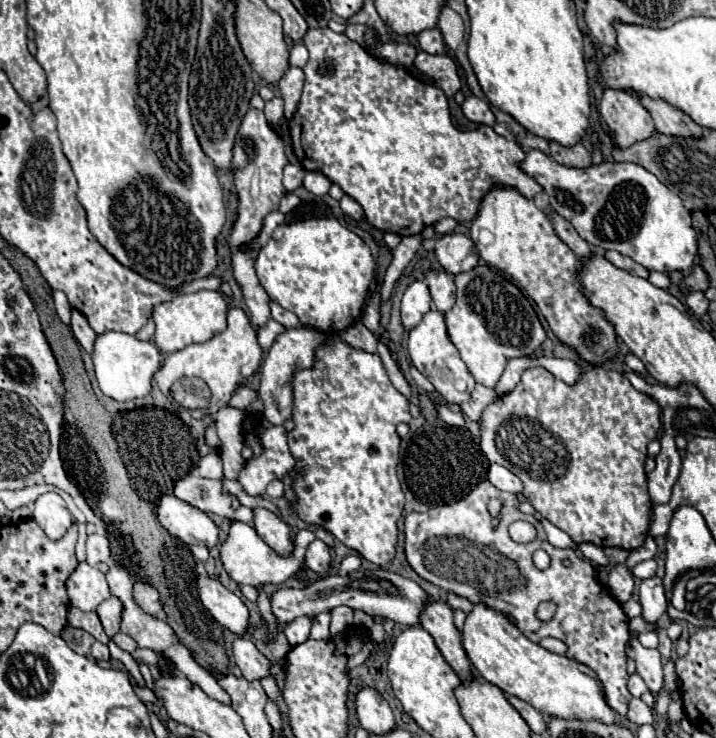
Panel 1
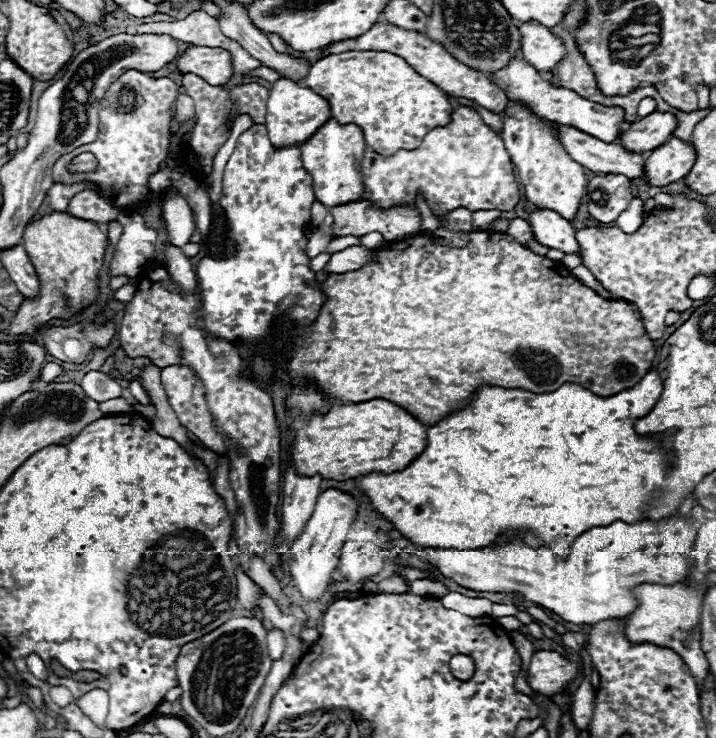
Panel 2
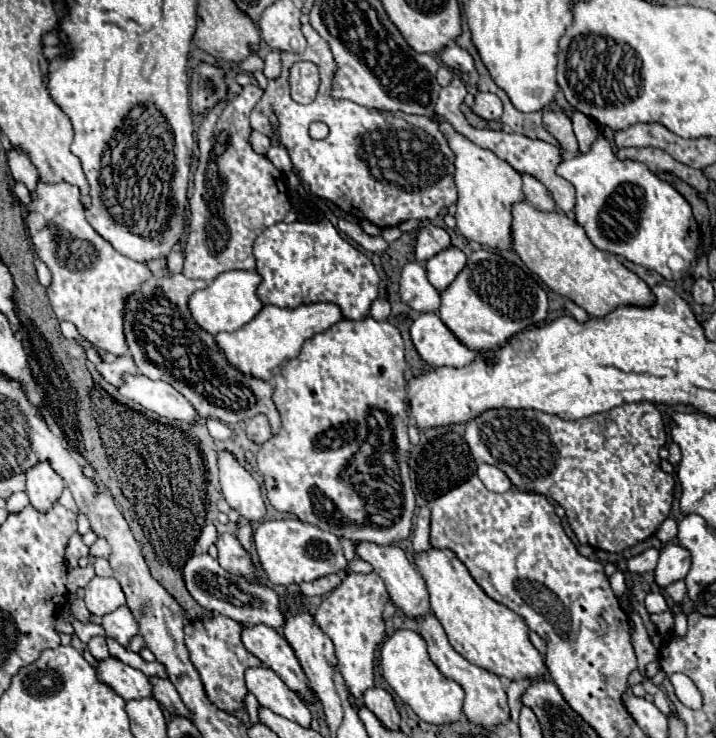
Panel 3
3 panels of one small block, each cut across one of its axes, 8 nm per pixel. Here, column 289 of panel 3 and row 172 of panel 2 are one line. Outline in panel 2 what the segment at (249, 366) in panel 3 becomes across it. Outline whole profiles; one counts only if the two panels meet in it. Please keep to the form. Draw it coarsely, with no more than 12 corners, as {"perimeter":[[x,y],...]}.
{"perimeter":[[328,120],[300,146],[324,206],[364,194],[356,124]]}

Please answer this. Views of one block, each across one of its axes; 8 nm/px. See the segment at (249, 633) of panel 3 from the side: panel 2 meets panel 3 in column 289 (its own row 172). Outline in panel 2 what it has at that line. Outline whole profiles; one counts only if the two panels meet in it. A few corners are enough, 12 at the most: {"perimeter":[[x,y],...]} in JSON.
{"perimeter":[[666,140],[644,162],[644,180],[666,186],[688,174],[690,142]]}

